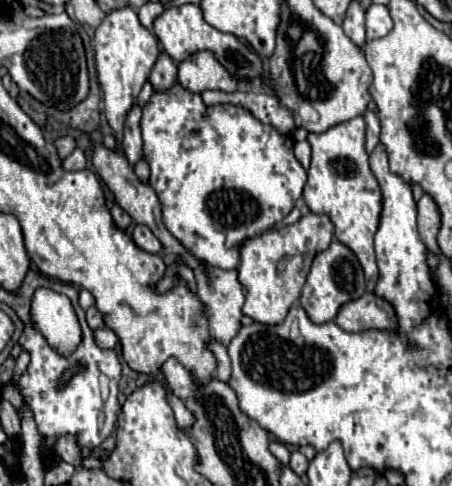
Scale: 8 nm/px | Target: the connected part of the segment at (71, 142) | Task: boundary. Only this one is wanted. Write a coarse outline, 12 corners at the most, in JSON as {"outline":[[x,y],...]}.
{"outline":[[62,136],[54,142],[60,158],[76,148],[76,140],[72,136]]}

